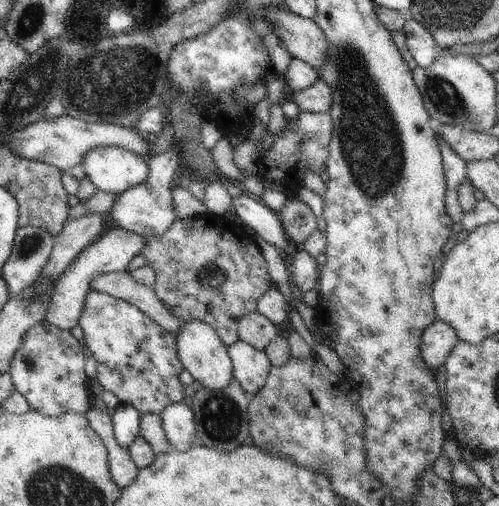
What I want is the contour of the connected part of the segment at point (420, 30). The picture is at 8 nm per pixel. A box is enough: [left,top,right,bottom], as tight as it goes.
[401,17,440,68]

